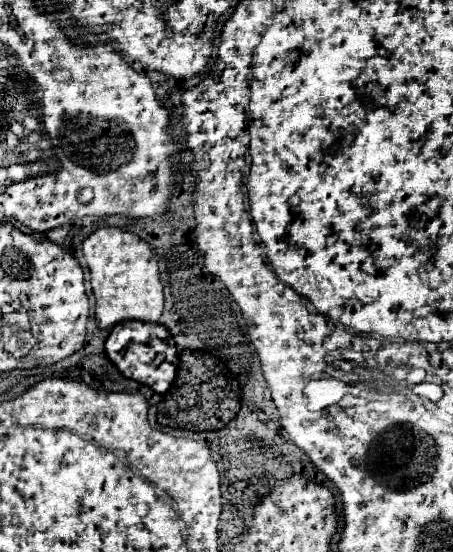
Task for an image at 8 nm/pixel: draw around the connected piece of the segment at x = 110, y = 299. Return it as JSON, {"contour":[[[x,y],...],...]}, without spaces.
{"contour":[[[100,227],[84,239],[84,259],[92,275],[92,289],[96,295],[96,325],[112,329],[122,321],[150,321],[156,323],[162,315],[164,295],[158,275],[158,261],[138,235],[118,227]]]}

